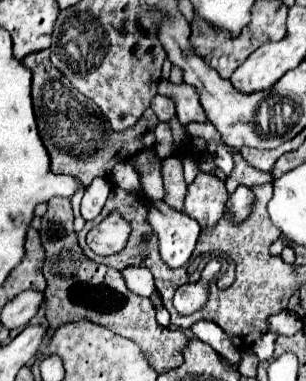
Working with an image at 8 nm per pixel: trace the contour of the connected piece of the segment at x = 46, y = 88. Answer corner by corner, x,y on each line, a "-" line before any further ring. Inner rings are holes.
50,50
32,52
22,62
32,70
32,102
36,110
38,132
44,138
44,146
50,154
52,170
56,174
70,174
78,178
84,186
88,186
96,176
108,176
116,162
128,160
134,152
138,152
138,130
126,128
124,132
116,132
108,126
102,110
88,100
84,94
74,88
66,76
56,70
50,62

